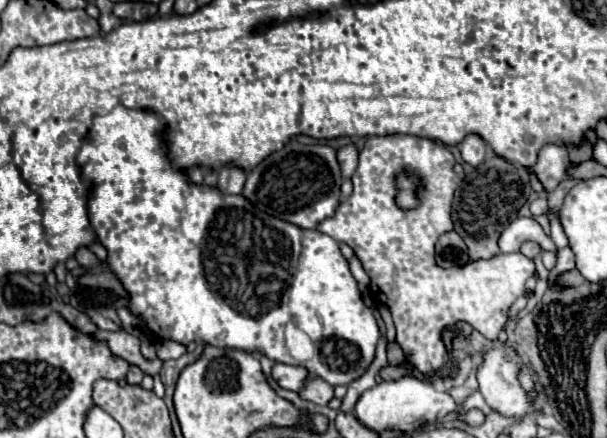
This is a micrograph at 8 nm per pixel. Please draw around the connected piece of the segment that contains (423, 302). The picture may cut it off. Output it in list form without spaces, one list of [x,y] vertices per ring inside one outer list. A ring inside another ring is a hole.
[[[388,135],[388,137],[368,137],[364,149],[358,157],[356,173],[352,175],[354,191],[348,199],[344,199],[336,213],[318,223],[316,231],[330,235],[336,241],[348,243],[354,249],[354,255],[360,259],[364,271],[372,284],[370,289],[375,298],[388,306],[396,331],[398,331],[398,345],[402,347],[406,359],[422,373],[440,371],[448,359],[450,351],[442,339],[442,333],[448,325],[458,321],[470,323],[476,331],[480,331],[486,339],[496,341],[498,333],[504,329],[508,321],[508,311],[514,301],[524,293],[524,283],[534,275],[534,261],[524,257],[522,253],[498,253],[492,259],[478,259],[460,265],[442,269],[434,263],[434,243],[440,235],[454,229],[450,219],[450,205],[454,189],[460,185],[460,177],[452,171],[454,157],[450,149],[442,143],[420,139],[412,135]],[[398,175],[410,175],[420,181],[416,189],[416,197],[420,201],[414,209],[400,209],[396,203]]]

